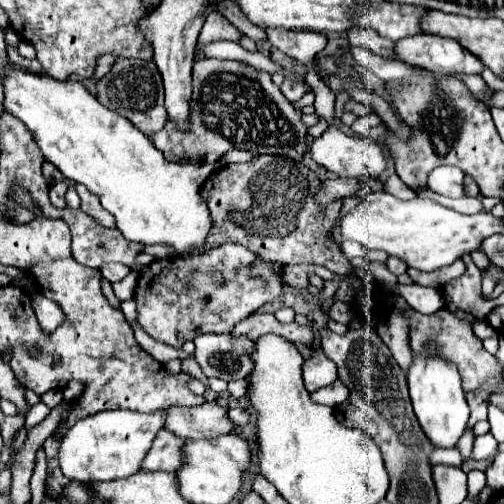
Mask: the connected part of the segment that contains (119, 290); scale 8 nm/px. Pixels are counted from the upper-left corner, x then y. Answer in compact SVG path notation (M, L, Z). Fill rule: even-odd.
M132 270L124 280L112 284L114 294L118 296L118 300L128 300L128 298L134 296L134 290L136 290L136 284L138 284L138 276L140 276L140 274Z

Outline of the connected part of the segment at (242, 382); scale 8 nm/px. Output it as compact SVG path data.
M238 379L233 380L228 383L228 391L230 392L232 397L240 398L248 392L249 383L248 380L245 379Z

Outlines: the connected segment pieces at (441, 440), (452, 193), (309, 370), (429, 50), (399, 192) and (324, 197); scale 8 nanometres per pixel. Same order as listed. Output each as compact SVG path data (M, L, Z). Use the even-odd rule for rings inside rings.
M414 358L408 370L408 388L414 414L426 438L436 448L454 448L458 444L458 438L468 428L470 416L470 408L466 404L466 394L462 390L456 366L440 358Z
M438 166L428 174L428 188L448 198L464 196L464 172L454 166Z
M314 350L312 358L304 362L302 366L302 380L304 380L304 388L308 392L314 392L322 386L328 386L332 384L334 380L338 378L338 372L336 372L336 364L332 364L324 354L322 350Z
M418 34L396 42L396 52L406 64L438 74L482 74L484 64L456 40L434 34Z
M392 174L392 176L386 180L384 190L386 190L388 194L396 196L396 198L402 198L402 200L408 200L408 198L414 198L414 196L416 196L396 174Z
M336 178L322 182L320 192L316 194L318 202L330 202L344 196L354 196L360 190L360 180L356 178Z

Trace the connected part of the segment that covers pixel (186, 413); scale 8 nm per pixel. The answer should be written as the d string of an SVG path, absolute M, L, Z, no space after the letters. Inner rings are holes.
M204 402L192 408L168 408L166 428L190 440L218 438L236 432L236 426L228 418L228 410L216 402Z

